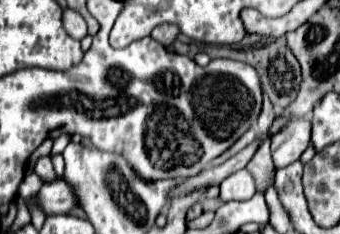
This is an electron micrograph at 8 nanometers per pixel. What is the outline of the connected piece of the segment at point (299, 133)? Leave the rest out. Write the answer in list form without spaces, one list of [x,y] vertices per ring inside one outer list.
[[[293,119],[273,135],[271,139],[271,155],[277,169],[287,167],[293,161],[299,161],[303,151],[311,145],[311,121],[309,119]]]

